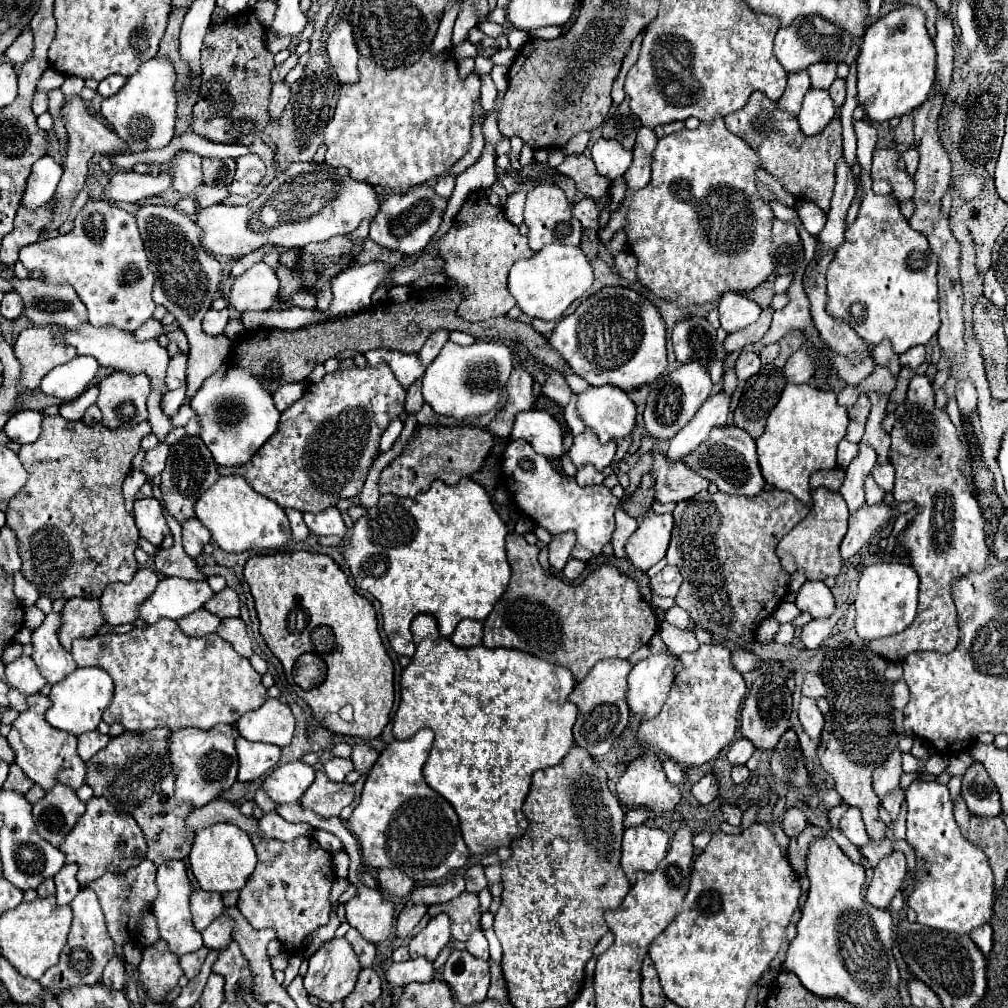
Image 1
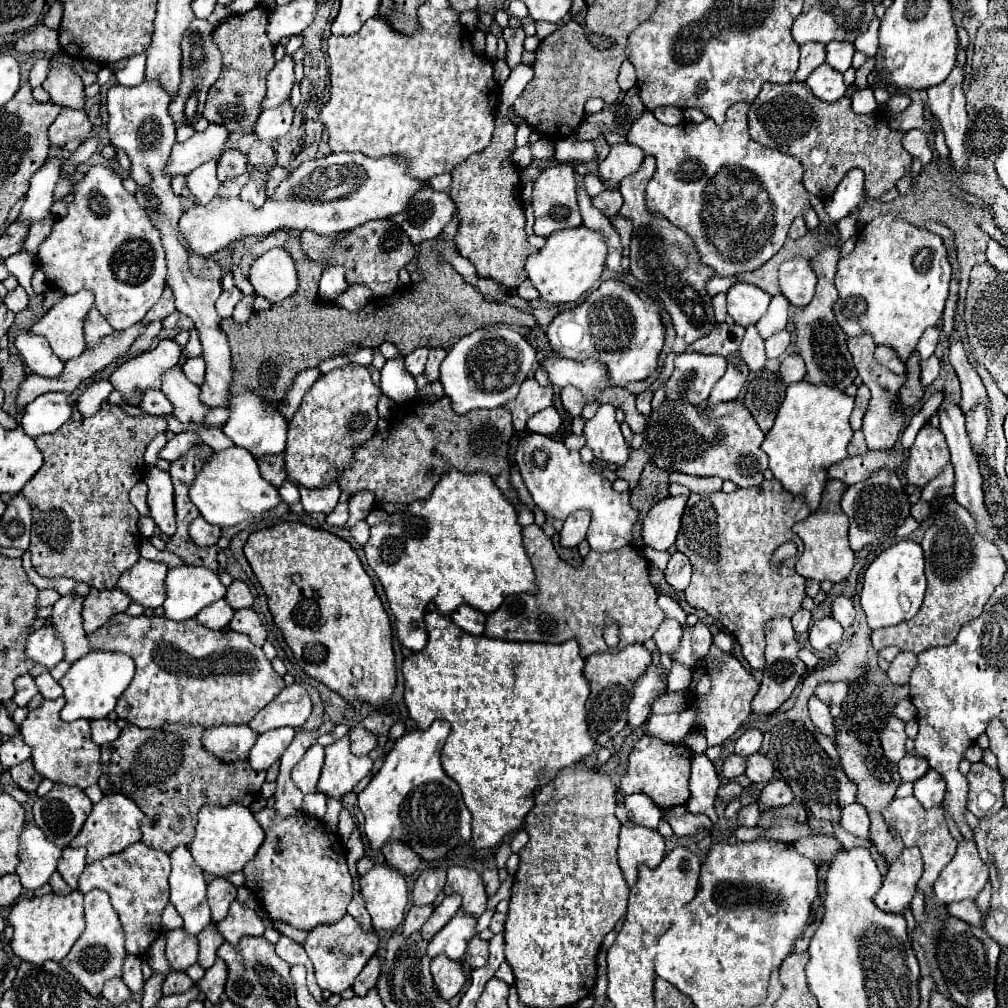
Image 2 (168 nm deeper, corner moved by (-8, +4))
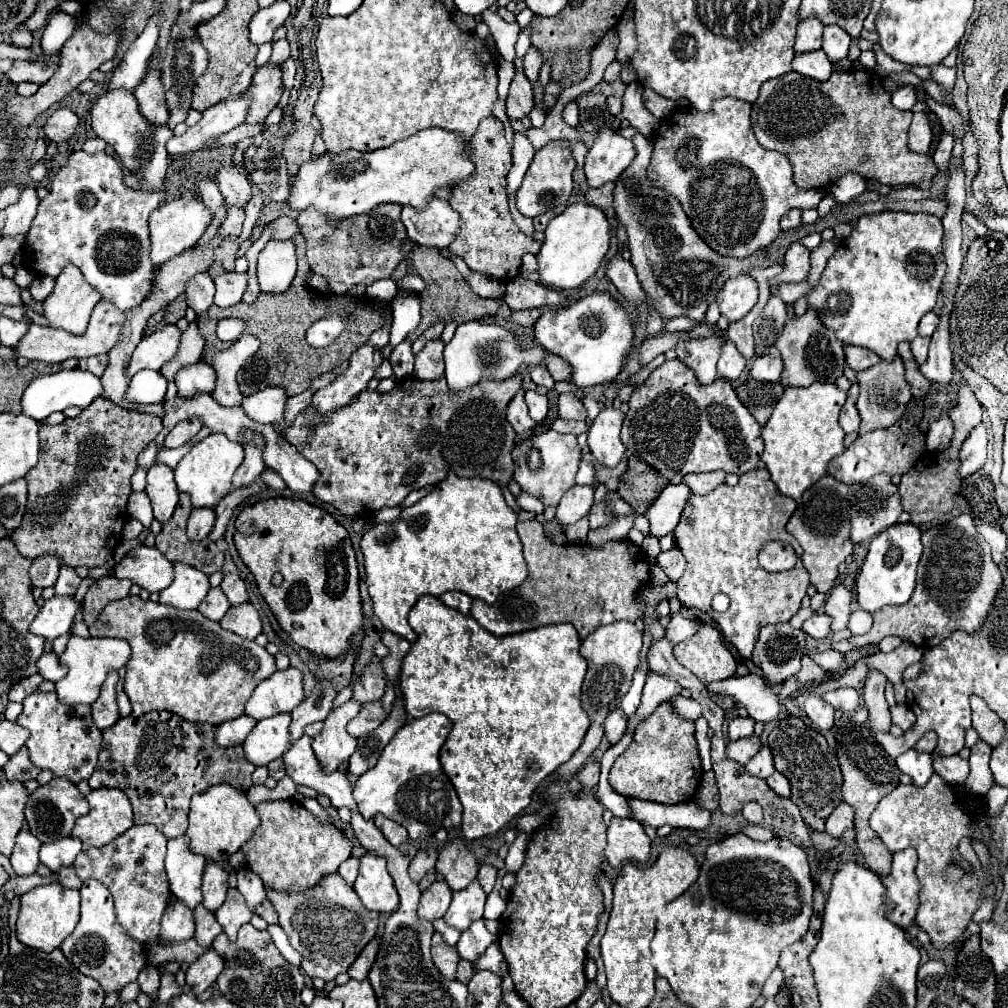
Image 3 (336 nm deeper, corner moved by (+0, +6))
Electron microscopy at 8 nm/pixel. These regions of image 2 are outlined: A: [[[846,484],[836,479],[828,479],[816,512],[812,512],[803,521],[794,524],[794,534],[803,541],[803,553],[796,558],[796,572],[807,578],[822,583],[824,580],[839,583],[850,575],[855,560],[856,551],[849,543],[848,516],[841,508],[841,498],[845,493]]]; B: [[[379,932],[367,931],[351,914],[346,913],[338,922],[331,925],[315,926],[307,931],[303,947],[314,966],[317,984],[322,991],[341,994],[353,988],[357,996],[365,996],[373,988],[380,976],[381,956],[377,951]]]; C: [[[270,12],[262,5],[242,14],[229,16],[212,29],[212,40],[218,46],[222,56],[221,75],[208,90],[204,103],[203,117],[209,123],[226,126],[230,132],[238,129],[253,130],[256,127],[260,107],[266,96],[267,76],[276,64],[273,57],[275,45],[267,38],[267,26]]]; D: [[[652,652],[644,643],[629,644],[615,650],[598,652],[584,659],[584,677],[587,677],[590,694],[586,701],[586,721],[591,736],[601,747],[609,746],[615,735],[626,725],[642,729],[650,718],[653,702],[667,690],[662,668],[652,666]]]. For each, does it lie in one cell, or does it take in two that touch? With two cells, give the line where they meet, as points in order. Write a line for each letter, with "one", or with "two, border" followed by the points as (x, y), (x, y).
A: one
B: two, border (378, 954), (374, 954), (366, 962), (352, 983), (352, 987)
C: one
D: two, border (650, 664), (634, 682), (631, 698), (626, 709), (625, 719), (627, 724)

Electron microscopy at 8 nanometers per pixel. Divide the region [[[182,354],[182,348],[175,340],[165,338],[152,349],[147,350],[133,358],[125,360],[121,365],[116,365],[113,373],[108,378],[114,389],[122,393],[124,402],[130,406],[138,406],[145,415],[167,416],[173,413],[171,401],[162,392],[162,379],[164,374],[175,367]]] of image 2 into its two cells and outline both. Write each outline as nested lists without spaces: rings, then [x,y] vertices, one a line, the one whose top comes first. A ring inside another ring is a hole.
[[[165,338],[155,348],[116,365],[108,380],[122,393],[125,403],[137,407],[147,389],[162,389],[164,374],[178,364],[181,354],[181,346]]]
[[[147,389],[143,393],[142,402],[139,402],[139,410],[145,415],[167,416],[173,413],[173,406],[162,389]]]

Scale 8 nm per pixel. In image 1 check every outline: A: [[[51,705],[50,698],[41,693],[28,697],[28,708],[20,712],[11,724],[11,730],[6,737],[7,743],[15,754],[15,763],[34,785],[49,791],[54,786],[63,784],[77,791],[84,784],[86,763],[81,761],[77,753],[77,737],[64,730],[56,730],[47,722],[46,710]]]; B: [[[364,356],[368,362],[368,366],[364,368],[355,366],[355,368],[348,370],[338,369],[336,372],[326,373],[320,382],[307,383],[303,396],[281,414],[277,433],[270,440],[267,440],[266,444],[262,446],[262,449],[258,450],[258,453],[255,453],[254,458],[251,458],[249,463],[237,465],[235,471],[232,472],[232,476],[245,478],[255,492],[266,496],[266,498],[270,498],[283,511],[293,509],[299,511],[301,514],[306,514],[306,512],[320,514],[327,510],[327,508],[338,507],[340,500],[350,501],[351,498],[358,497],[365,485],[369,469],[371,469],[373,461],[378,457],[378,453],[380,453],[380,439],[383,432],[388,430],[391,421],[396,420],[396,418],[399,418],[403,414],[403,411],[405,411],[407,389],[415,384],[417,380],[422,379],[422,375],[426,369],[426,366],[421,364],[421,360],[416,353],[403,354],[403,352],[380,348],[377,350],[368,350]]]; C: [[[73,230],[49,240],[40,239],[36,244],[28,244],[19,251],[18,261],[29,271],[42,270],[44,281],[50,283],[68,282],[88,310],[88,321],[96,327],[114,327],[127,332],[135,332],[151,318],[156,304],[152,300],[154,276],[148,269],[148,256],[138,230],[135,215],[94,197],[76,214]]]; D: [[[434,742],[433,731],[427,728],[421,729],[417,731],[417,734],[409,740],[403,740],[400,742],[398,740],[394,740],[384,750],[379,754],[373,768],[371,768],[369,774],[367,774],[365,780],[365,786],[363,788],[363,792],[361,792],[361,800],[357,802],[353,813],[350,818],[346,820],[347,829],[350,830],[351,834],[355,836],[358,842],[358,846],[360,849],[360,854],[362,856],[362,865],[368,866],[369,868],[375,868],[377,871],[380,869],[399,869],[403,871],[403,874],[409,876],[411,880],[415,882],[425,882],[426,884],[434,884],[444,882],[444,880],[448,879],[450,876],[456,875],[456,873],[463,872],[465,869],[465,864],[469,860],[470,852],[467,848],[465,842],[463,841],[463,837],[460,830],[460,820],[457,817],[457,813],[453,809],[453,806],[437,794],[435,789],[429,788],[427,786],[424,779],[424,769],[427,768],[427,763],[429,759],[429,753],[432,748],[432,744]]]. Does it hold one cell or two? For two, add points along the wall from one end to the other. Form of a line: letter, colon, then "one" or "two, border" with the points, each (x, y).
A: one
B: two, border (368, 366), (382, 362), (385, 363), (390, 368), (394, 377), (406, 389)
C: one
D: one

